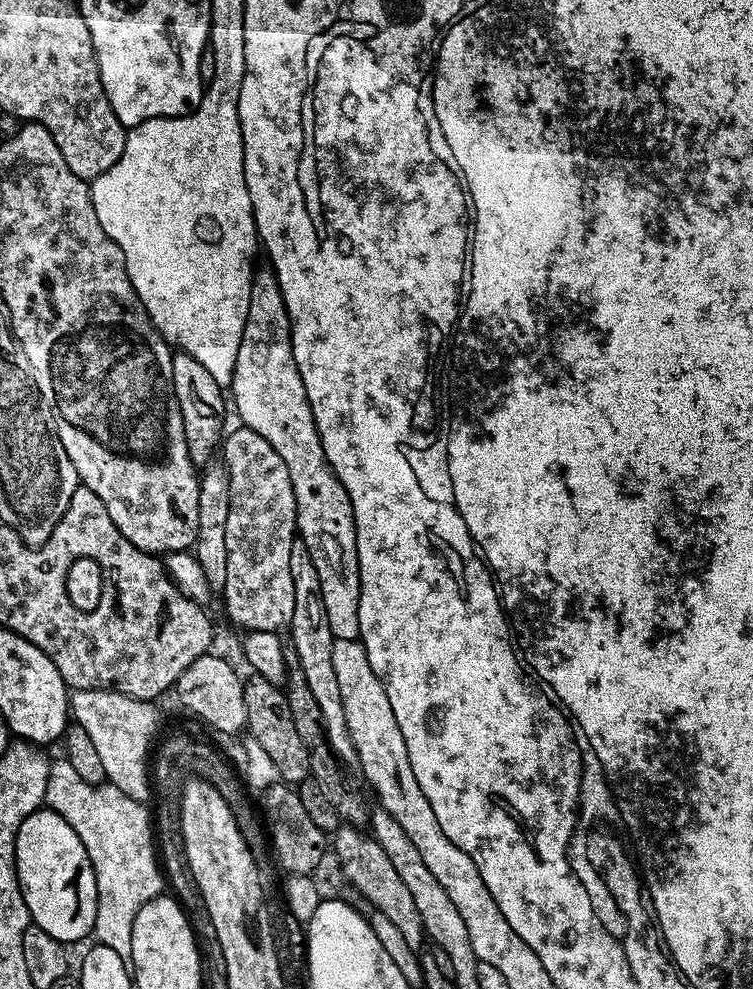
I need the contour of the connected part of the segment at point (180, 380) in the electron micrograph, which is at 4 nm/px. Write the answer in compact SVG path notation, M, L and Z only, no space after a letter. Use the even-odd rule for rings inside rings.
M177 351L172 357L172 381L178 406L182 410L182 426L186 430L186 446L190 450L192 463L197 466L207 465L215 457L212 456L215 452L217 455L218 445L225 431L225 389L220 388L218 382L214 382L213 376L206 371L206 366L202 366L202 362L198 362L198 358L190 358L190 354L182 351Z

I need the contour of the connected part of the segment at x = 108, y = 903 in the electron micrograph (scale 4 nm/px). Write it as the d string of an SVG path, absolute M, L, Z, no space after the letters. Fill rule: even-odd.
M63 758L49 763L44 804L53 812L62 814L62 818L74 826L74 834L82 838L82 846L86 846L86 854L94 866L98 890L95 939L110 946L110 950L122 958L122 966L131 969L130 942L134 918L146 902L161 895L166 888L166 876L154 843L154 820L149 809L110 783L82 782L74 766Z

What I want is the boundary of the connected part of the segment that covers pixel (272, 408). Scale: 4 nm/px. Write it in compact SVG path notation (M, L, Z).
M268 266L257 267L252 274L250 310L246 314L242 342L238 346L238 358L230 385L230 400L231 403L232 400L236 403L236 412L240 415L239 423L243 427L254 430L254 434L262 434L262 438L266 438L266 442L270 442L270 446L278 450L278 458L286 462L286 470L290 470L290 482L294 486L294 502L296 503L296 530L314 562L314 570L318 570L318 578L322 582L322 602L333 637L337 640L359 640L360 567L356 549L354 510L342 482L332 473L332 467L328 464L326 454L322 450L314 414L306 398L306 386L302 386L302 374L298 374L298 366L294 362L292 323L286 310L286 302L282 298L278 278Z

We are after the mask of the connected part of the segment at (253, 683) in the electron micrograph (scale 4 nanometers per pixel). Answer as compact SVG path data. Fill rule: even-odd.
M255 674L244 680L244 701L246 702L246 728L251 739L258 742L267 757L278 766L281 781L289 786L298 786L302 781L309 779L312 767L310 754L306 742L298 735L294 727L294 718L290 718L290 706L285 689L274 682L266 682L266 678Z

